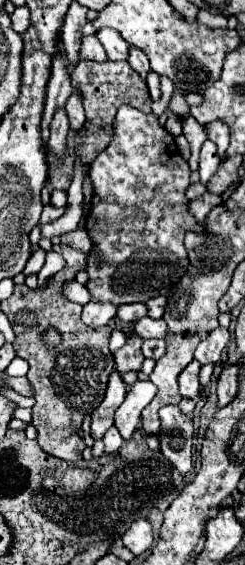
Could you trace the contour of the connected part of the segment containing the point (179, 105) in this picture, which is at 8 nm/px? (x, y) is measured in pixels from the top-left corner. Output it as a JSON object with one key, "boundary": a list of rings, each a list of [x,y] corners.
{"boundary":[[[175,90],[175,94],[171,96],[169,106],[171,106],[171,110],[173,110],[179,118],[183,118],[185,114],[189,114],[189,104],[183,100],[183,92],[181,92],[181,90]]]}

